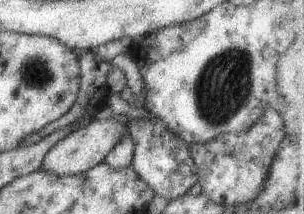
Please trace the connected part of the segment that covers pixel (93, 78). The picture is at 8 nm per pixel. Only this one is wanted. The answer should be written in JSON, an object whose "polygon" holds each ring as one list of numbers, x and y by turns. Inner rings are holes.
{"polygon":[[91,50,83,51,78,58,78,69,80,72,80,85,78,86,76,101,71,108,52,123,45,124,37,132,31,132,25,136,18,147,24,148,33,143,37,143,43,137,51,134,55,129,60,129,69,123,75,123,83,117,83,112,91,104,91,100,97,98,97,92,107,88,106,72,111,68,108,61,99,59]]}

